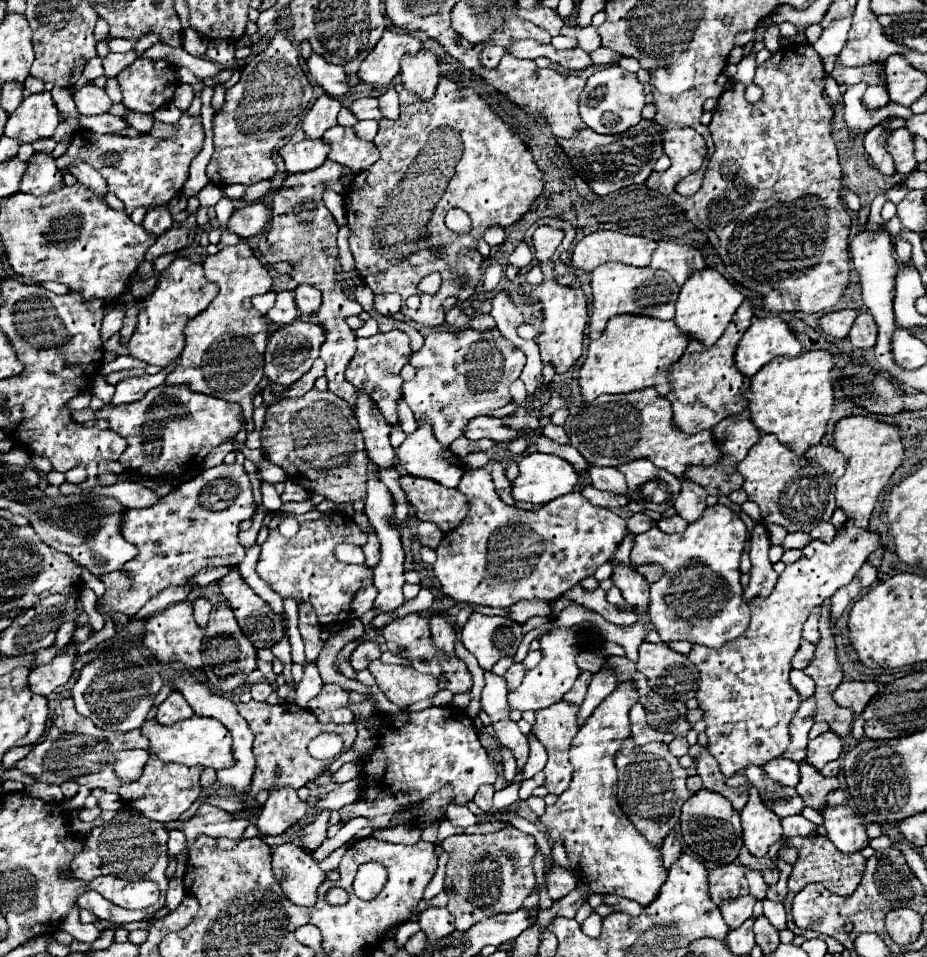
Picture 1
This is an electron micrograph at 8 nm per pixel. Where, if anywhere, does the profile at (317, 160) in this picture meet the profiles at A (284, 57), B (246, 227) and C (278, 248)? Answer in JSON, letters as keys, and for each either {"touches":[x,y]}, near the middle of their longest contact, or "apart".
{"A":{"touches":[283,143]},"B":"apart","C":{"touches":[309,170]}}

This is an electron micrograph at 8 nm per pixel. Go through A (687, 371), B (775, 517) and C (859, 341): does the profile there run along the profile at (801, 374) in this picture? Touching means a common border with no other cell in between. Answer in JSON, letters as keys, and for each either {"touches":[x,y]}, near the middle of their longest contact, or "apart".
{"A":{"touches":[743,393]},"B":{"touches":[787,446]},"C":"apart"}

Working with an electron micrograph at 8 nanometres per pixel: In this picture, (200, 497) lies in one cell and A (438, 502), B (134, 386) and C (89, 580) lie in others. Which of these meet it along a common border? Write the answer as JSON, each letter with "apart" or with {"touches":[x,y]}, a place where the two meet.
{"A":"apart","B":"apart","C":{"touches":[104,586]}}

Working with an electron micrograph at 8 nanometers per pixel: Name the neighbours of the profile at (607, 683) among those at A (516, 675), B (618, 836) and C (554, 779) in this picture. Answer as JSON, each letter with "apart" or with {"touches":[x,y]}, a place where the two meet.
{"A":"apart","B":{"touches":[599,704]},"C":{"touches":[576,716]}}

